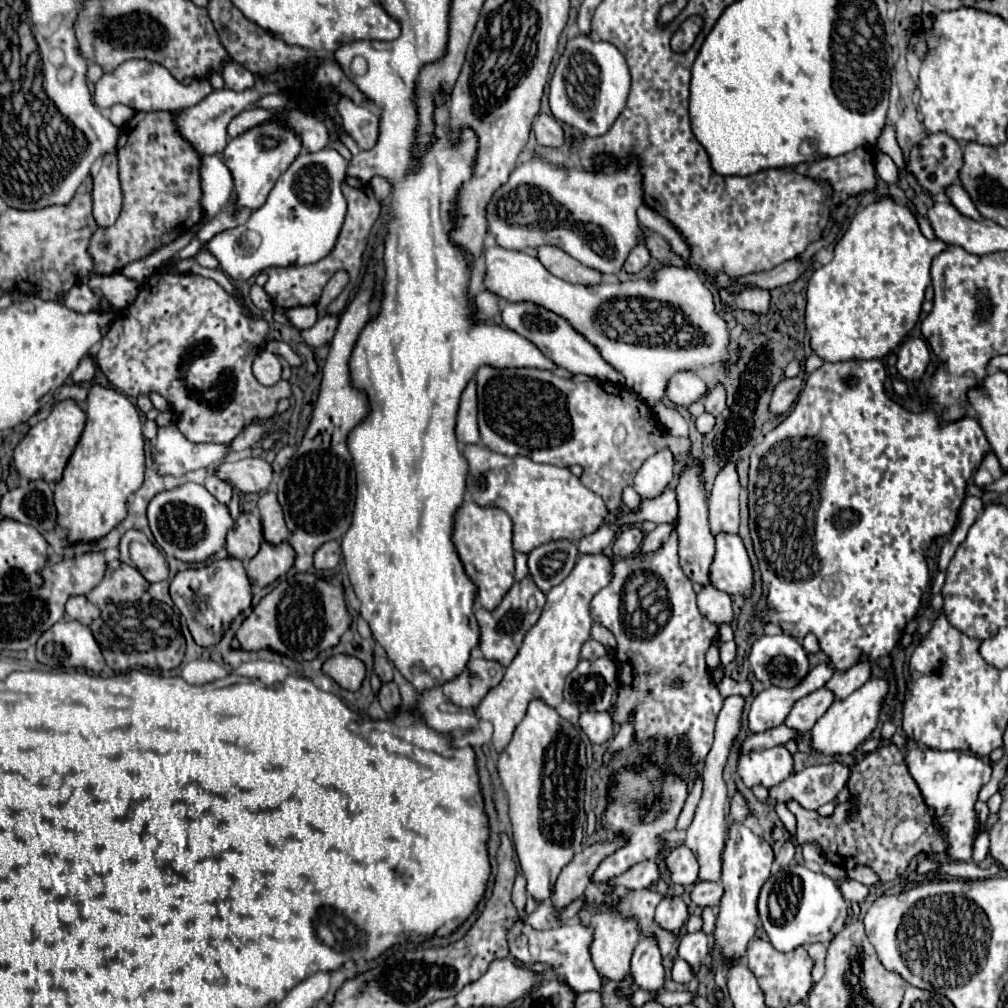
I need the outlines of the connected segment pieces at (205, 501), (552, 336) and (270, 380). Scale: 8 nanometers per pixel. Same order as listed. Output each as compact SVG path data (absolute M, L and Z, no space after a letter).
M182 484L174 490L160 492L148 504L150 530L160 548L182 562L204 562L214 556L226 544L226 534L234 520L224 504L216 504L216 498L202 484Z
M508 302L504 308L502 308L502 320L504 324L518 332L520 336L524 336L526 340L530 340L532 344L538 346L538 350L548 356L558 368L564 368L572 374L584 374L584 376L590 376L590 378L596 378L598 382L608 382L608 384L618 384L618 386L624 386L624 376L614 370L598 352L598 348L594 344L590 344L580 332L576 332L562 316L538 306L538 304L532 304L532 302Z
M262 350L262 352L256 356L254 364L252 364L252 372L254 372L254 376L256 376L256 380L258 380L260 384L272 386L272 384L276 384L276 382L280 380L282 364L280 364L280 360L278 360L276 354L272 354L272 352L268 352L268 350Z

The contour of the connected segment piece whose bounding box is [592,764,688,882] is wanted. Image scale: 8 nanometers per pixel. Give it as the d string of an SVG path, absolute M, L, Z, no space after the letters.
M646 766L644 772L634 770L620 770L616 778L616 786L610 794L610 804L604 814L604 824L610 832L628 832L628 844L624 848L618 848L612 856L608 856L598 870L592 874L592 882L606 882L614 876L620 876L626 872L632 864L638 864L640 860L654 858L662 852L660 836L664 832L670 832L676 828L678 814L684 806L684 800L688 796L686 782L676 776L664 776L656 766Z

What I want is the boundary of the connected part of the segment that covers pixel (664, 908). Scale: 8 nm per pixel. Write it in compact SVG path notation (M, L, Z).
M662 898L662 902L656 906L654 922L660 928L672 932L674 936L680 932L686 920L688 920L688 908L682 898Z

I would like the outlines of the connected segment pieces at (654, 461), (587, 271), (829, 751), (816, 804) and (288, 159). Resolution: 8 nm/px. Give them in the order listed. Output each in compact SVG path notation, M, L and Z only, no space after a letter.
M668 450L650 456L634 476L634 490L642 500L660 496L674 478L674 458Z
M540 246L538 260L544 264L544 268L548 272L552 272L554 276L558 276L566 282L572 282L572 284L594 286L594 284L600 284L604 278L602 272L580 264L578 260L574 260L572 256L568 256L564 250L560 250L556 246Z
M876 678L876 680L868 680L862 688L852 692L846 700L836 700L810 730L812 752L824 754L824 756L852 754L864 740L872 736L872 730L878 724L878 716L880 716L880 708L882 708L882 700L886 692L888 692L888 682L882 678Z
M842 762L808 766L802 772L794 772L780 784L772 786L768 790L768 806L796 800L802 808L818 810L822 804L836 800L848 778L850 766Z
M268 120L258 124L244 134L232 138L224 148L224 164L230 168L234 178L234 190L238 194L238 208L260 208L274 188L278 176L292 164L292 160L302 152L300 138L282 120Z

